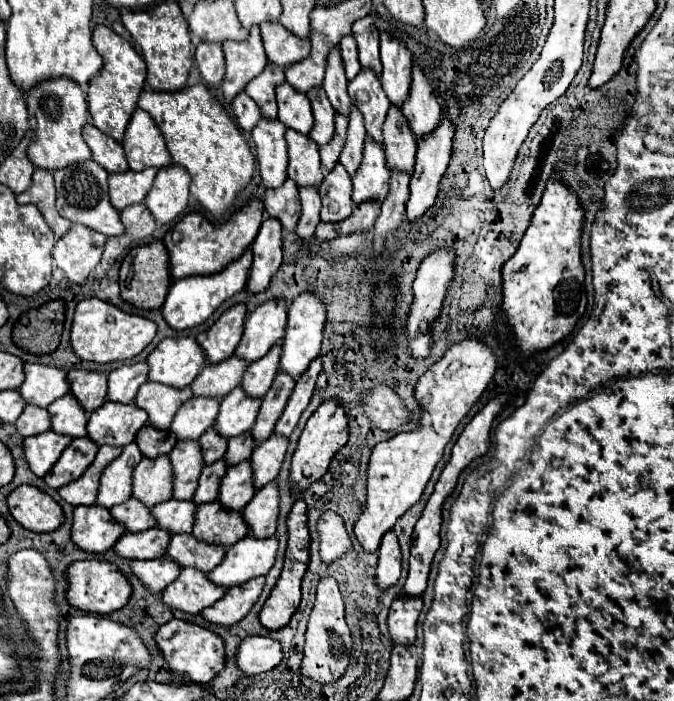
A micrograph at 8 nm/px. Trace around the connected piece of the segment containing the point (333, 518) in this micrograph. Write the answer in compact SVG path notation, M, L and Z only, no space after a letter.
M334 511L322 513L318 519L318 533L320 533L320 559L324 563L332 563L350 549L350 537L338 513Z

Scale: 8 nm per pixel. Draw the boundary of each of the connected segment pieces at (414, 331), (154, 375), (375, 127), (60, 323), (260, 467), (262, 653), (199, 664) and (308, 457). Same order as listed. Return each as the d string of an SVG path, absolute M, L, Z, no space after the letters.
M440 249L436 253L432 253L430 257L426 257L416 273L416 279L412 283L412 303L410 303L410 311L406 317L406 337L408 337L408 347L410 347L410 355L416 359L424 359L430 353L430 323L432 319L438 317L440 307L442 307L442 299L446 295L446 289L452 281L452 267L454 267L454 253Z
M194 337L164 339L146 359L150 367L148 381L184 389L196 379L204 361L204 353Z
M360 71L356 79L348 83L348 95L352 103L362 111L366 131L368 135L382 143L382 125L390 107L390 101L386 99L380 79L374 75L374 71Z
M50 301L42 305L40 309L32 309L24 313L16 325L14 325L14 343L22 347L22 351L28 351L32 355L50 355L60 345L60 335L64 327L64 303L62 301Z
M270 435L268 441L264 441L252 451L250 465L252 465L252 479L254 479L256 491L276 479L280 465L284 461L284 455L286 455L286 447L288 447L286 437Z
M246 637L238 645L236 665L246 675L260 675L268 671L268 663L280 663L280 643L270 637Z
M172 619L172 621L164 623L154 633L154 641L156 641L164 661L168 663L170 675L174 675L174 677L182 677L186 681L204 685L224 665L224 643L222 643L222 639L216 633L212 633L208 629L202 629L198 625L192 625L192 623L180 621L180 619Z
M336 401L322 403L318 411L308 419L298 439L298 447L292 455L292 465L290 465L290 487L294 487L294 491L298 493L304 493L314 481L318 481L326 473L334 453L342 445L346 445L346 441L348 441L348 419L344 409Z

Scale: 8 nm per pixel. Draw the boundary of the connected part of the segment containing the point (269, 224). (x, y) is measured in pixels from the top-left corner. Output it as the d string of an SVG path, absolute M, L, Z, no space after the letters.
M266 219L252 243L254 261L246 289L250 293L262 293L268 289L274 273L282 263L282 225L276 219Z

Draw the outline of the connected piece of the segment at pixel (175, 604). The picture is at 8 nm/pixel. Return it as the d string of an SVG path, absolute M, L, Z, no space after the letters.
M186 567L180 571L178 579L164 589L162 601L172 609L196 615L202 609L214 605L224 593L226 589L214 587L214 583L210 583L206 573Z

